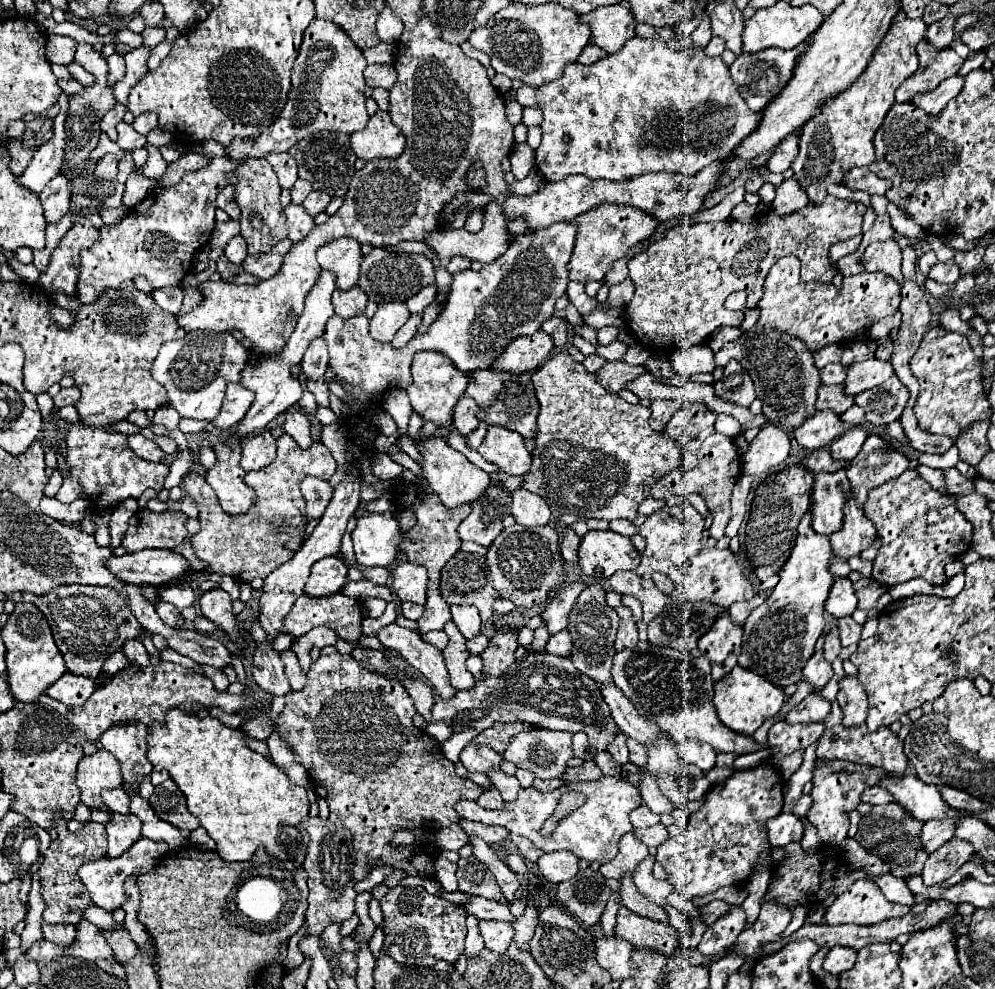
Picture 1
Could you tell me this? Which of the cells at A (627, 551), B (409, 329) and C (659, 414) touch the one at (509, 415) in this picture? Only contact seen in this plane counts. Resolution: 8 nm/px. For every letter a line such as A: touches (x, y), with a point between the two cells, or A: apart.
A: apart
B: apart
C: apart

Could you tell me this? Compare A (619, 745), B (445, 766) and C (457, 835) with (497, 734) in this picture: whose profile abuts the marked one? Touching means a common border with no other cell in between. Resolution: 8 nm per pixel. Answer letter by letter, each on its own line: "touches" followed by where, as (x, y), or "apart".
A: apart
B: apart
C: apart

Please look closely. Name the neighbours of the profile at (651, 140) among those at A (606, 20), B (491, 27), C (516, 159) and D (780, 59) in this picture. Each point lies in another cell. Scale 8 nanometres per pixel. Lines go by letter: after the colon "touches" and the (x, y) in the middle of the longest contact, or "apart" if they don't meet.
A: touches (622, 46)
B: touches (559, 77)
C: touches (534, 158)
D: touches (741, 93)

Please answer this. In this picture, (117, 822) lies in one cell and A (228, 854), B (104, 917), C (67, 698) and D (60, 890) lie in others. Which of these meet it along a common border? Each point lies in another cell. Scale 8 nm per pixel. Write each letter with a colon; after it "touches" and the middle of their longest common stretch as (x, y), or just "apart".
A: apart
B: apart
C: apart
D: touches (106, 840)

